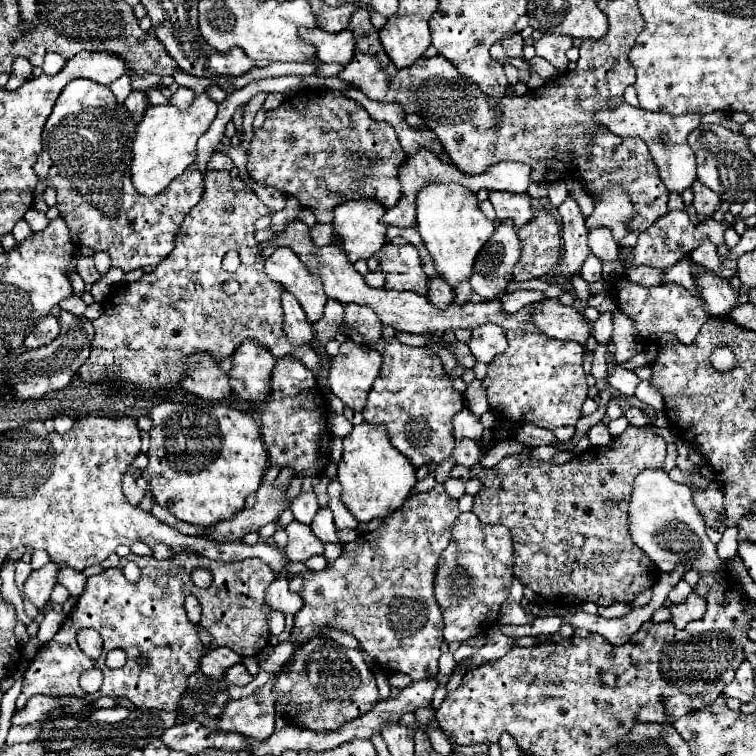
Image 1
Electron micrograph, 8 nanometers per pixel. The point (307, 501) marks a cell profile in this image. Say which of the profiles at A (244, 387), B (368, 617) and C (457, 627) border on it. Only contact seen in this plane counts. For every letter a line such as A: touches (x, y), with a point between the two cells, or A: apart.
A: apart
B: apart
C: apart

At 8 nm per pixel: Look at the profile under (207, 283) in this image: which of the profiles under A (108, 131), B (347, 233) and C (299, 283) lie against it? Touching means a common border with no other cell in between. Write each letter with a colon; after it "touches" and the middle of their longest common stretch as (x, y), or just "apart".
A: touches (182, 220)
B: apart
C: touches (269, 276)

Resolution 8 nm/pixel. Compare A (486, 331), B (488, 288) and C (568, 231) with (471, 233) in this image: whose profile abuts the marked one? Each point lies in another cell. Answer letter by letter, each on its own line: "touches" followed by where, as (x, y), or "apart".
A: apart
B: touches (478, 252)
C: apart

